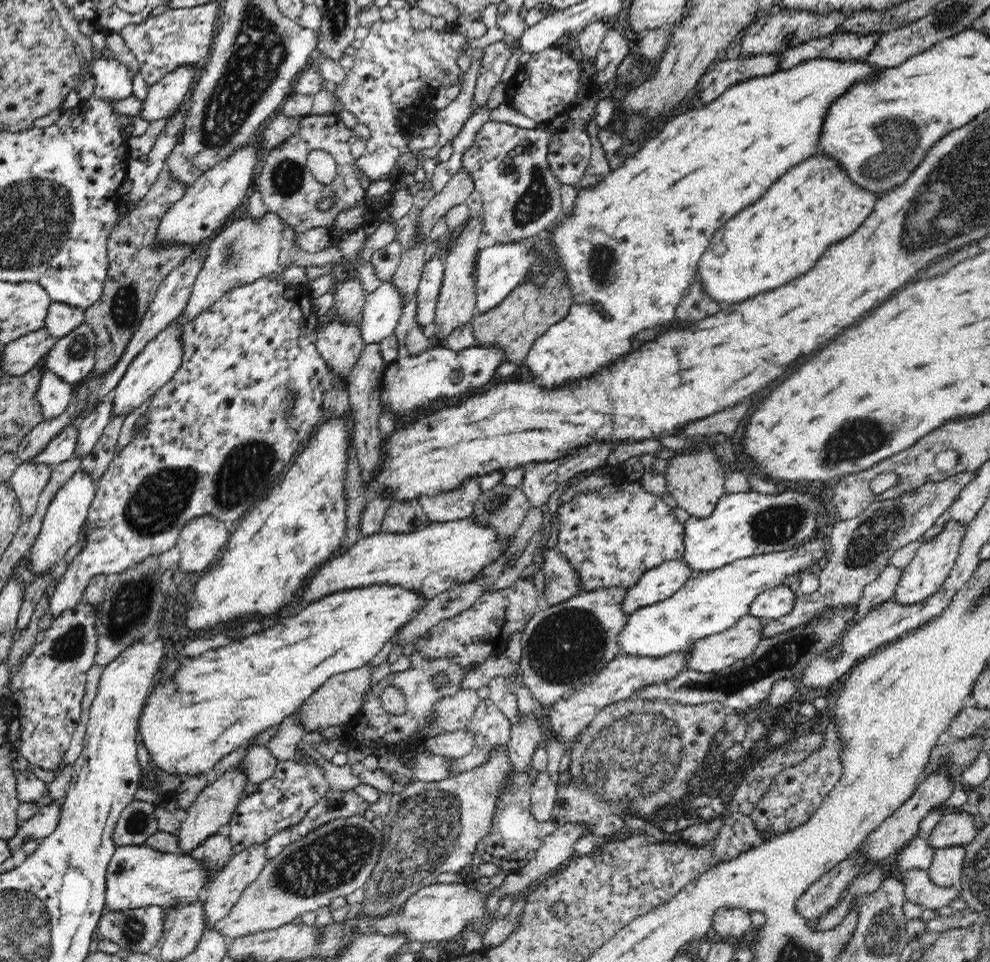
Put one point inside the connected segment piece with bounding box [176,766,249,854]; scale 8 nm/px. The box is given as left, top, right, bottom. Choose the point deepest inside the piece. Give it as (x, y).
(213, 807)

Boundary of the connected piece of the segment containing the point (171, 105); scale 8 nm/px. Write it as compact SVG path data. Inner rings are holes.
M180 66L180 68L172 70L172 72L168 72L167 76L162 78L158 84L154 84L149 88L148 96L142 101L140 118L151 123L179 112L178 107L184 100L187 100L188 91L197 82L199 70L200 66Z

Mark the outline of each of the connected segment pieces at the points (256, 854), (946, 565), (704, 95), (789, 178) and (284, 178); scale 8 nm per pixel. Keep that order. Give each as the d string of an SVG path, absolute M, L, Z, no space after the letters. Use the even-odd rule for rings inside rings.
M250 845L233 857L217 872L202 897L206 927L211 929L224 918L242 891L261 873L266 864L266 845Z
M948 521L943 532L929 542L922 541L920 548L917 550L916 556L902 570L898 586L896 587L893 600L898 604L912 605L930 598L932 594L936 594L940 590L940 586L944 584L944 580L948 578L956 558L959 554L959 548L966 534L966 527L956 523L956 521Z
M758 54L720 61L712 71L704 74L695 92L700 94L702 105L707 105L738 82L746 82L758 76L770 76L776 72L780 56L781 54Z
M824 154L806 158L804 162L788 170L788 174L778 178L778 182L774 182L756 202L730 218L712 236L698 262L697 278L709 296L722 302L744 302L760 292L784 286L788 280L808 272L830 244L844 240L858 229L874 210L878 197L878 193L854 184L848 172L842 170L836 160Z
M335 111L322 115L304 115L300 120L300 130L286 142L282 142L282 146L267 154L254 178L254 189L262 195L267 212L279 216L286 227L293 228L297 234L318 226L332 231L340 210L358 206L356 202L360 202L365 196L365 189L360 185L355 172L356 160L352 157L350 148L356 139L352 129L344 125L339 113ZM318 150L328 152L338 168L334 180L327 185L318 182L307 166L308 154ZM328 197L334 201L334 206L323 208L321 201Z

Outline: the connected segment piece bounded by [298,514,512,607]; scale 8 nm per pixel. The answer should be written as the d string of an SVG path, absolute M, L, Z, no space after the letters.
M474 514L460 521L430 523L426 529L414 533L378 532L358 540L345 554L320 566L310 577L310 582L305 586L298 602L303 607L335 592L381 584L400 585L408 591L418 591L418 593L424 594L426 602L428 602L454 585L476 580L476 576L482 572L482 568L496 562L510 542L512 542L512 538L500 541L494 529L476 523Z

